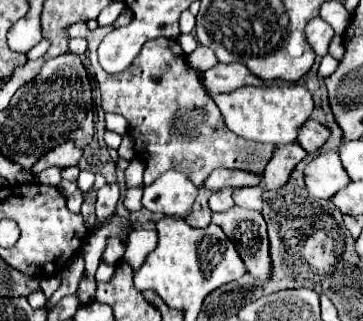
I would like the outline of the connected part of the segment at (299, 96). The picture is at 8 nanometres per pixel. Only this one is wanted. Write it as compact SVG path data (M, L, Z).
M271 84L267 88L243 86L229 94L211 94L205 85L203 89L219 106L225 126L245 140L269 142L269 144L289 144L297 138L299 128L309 120L313 112L311 92L299 84Z

